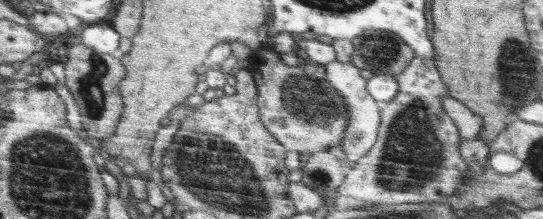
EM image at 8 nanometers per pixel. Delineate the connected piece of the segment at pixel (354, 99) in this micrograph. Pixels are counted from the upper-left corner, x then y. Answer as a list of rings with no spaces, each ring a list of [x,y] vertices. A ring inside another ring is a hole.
[[[332,62],[326,66],[325,79],[334,86],[334,90],[338,91],[338,95],[342,95],[342,99],[346,100],[346,107],[349,108],[349,124],[345,130],[344,138],[339,142],[342,152],[346,154],[345,166],[348,171],[352,170],[357,162],[362,158],[376,142],[376,134],[380,132],[381,110],[372,96],[366,91],[367,79],[364,78],[356,66],[352,64],[342,64],[342,62]]]

